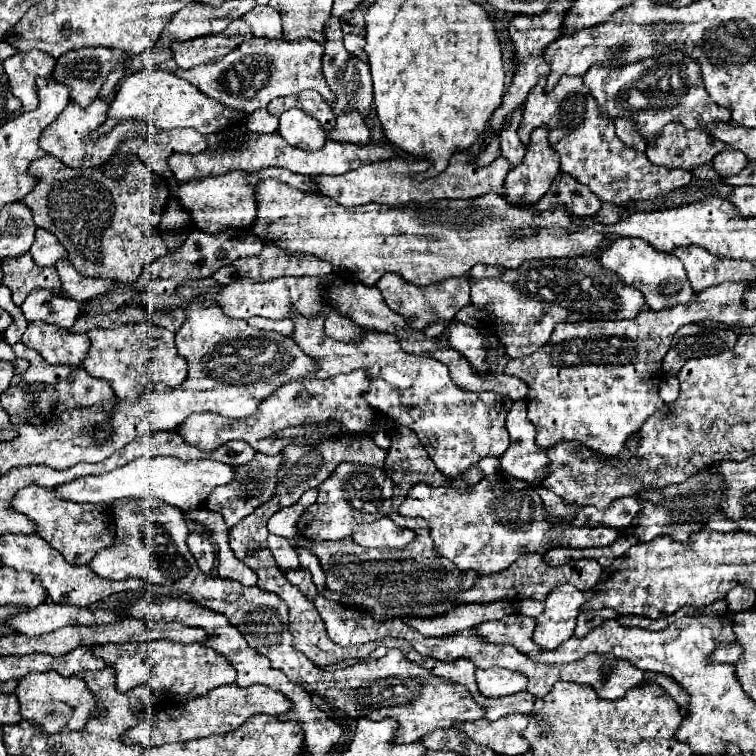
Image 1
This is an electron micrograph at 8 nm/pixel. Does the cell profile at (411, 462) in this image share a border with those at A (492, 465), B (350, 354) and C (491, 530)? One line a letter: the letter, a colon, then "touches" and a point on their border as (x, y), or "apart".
A: touches (480, 470)
B: touches (429, 455)
C: touches (439, 486)

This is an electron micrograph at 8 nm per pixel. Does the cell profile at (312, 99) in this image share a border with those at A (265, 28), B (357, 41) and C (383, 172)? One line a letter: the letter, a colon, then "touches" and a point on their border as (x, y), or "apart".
A: apart
B: apart
C: apart

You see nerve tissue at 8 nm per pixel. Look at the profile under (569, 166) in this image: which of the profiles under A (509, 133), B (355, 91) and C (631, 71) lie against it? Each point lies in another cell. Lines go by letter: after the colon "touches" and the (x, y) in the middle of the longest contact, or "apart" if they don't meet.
A: touches (519, 127)
B: apart
C: touches (595, 100)

